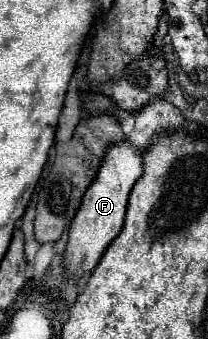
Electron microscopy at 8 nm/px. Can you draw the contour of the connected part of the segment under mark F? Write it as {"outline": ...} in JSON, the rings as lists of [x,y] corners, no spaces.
{"outline":[[[123,139],[121,143],[111,143],[107,147],[101,159],[101,167],[93,179],[93,185],[89,185],[89,191],[85,191],[81,207],[77,209],[77,215],[73,217],[73,223],[69,227],[69,243],[65,249],[67,275],[83,277],[97,265],[107,245],[119,235],[123,227],[129,191],[133,189],[133,185],[141,175],[143,175],[143,155],[129,139]]]}

